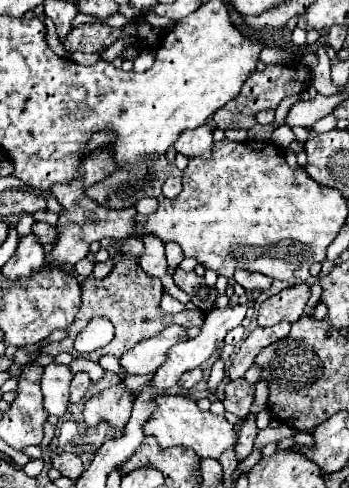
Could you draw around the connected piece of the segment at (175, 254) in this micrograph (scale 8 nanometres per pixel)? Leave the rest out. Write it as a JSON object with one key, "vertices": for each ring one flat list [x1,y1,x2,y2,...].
{"vertices":[[168,243,166,245,166,259,168,259,170,269,176,269,180,265,180,261,184,259,184,253,182,253,182,249,176,243]]}

